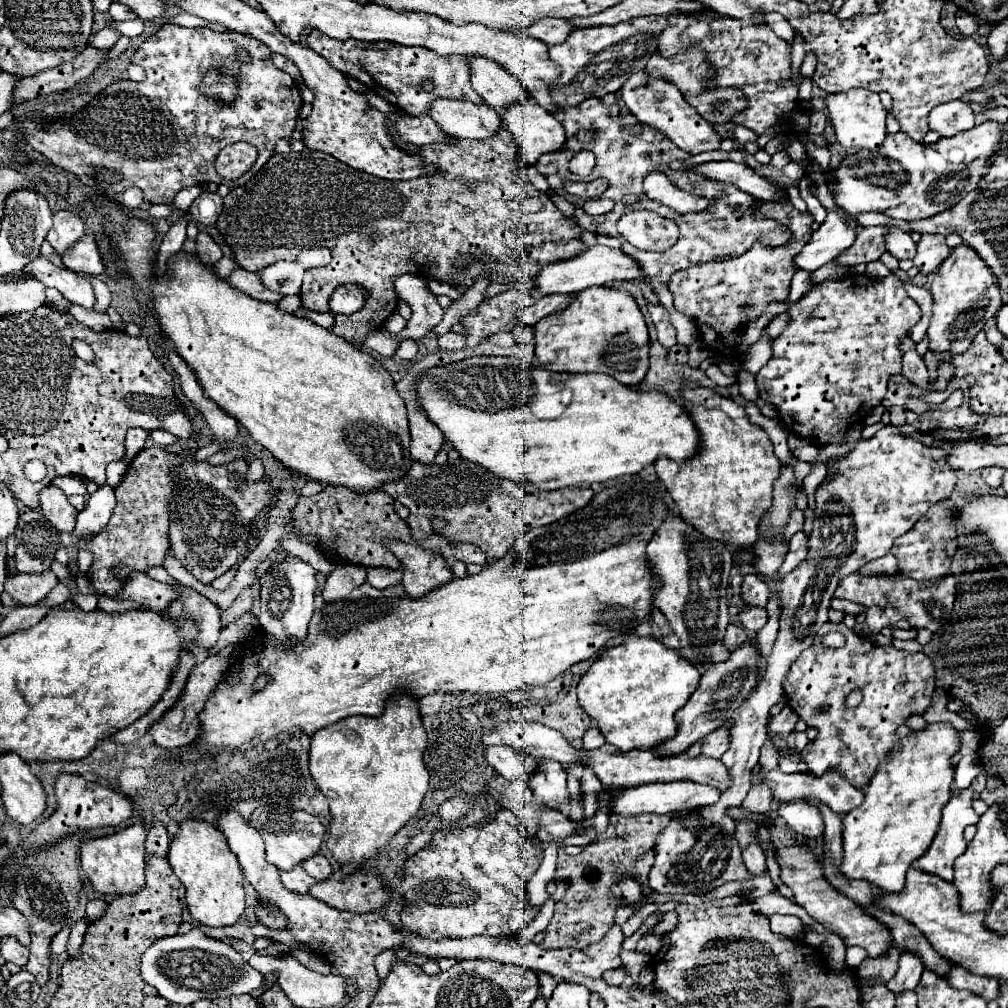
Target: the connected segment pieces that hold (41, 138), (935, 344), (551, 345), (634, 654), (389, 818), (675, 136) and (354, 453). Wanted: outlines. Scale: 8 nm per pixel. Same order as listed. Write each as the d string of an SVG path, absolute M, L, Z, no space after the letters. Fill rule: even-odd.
M164 24L154 36L146 38L139 49L135 52L132 62L146 70L146 80L144 82L116 82L110 84L106 90L102 90L84 110L74 114L74 124L72 120L58 120L52 126L44 128L38 122L24 122L24 134L28 144L44 154L52 164L74 172L80 180L86 178L100 178L100 170L108 170L114 174L120 174L122 178L112 182L106 180L96 180L96 186L106 194L106 196L116 196L122 194L126 188L136 186L144 192L144 200L150 204L172 204L176 192L186 186L198 186L206 182L214 184L226 184L230 188L238 184L246 184L264 164L266 160L274 154L274 146L280 138L286 138L294 132L296 120L298 120L298 110L302 106L300 92L292 80L290 74L284 70L276 68L270 62L270 48L262 46L256 38L246 38L244 34L238 32L214 32L206 26L198 28L182 28L174 24ZM246 48L250 52L250 62L240 64L236 62L236 50ZM210 70L218 70L220 74L228 74L236 80L236 96L230 104L220 102L214 96L206 96L202 88L202 80ZM234 142L250 142L258 148L258 160L256 166L252 166L242 178L236 182L230 182L216 174L214 168L214 158L218 152Z
M966 242L952 248L950 256L942 262L938 272L934 274L930 294L934 296L934 314L928 326L930 350L934 352L950 352L962 354L970 348L974 336L984 328L984 324L996 316L1002 306L1000 288L996 276L986 266L986 262L972 250Z
M590 286L574 294L572 302L534 326L536 362L552 372L602 372L620 384L636 386L648 372L648 328L626 288Z
M644 636L644 638L628 638L624 644L606 650L590 670L578 682L578 702L584 712L596 720L596 726L604 734L606 742L612 746L620 746L622 752L632 748L656 748L666 740L672 740L678 732L674 722L674 712L686 704L690 694L696 690L700 682L698 668L684 660L676 650L666 648L658 640Z
M408 694L392 696L378 718L350 716L312 736L310 774L330 804L332 838L328 846L340 864L364 866L368 860L376 858L390 844L394 834L418 812L428 790L428 770L422 762L424 750L426 732L420 722L418 702Z
M640 70L632 74L624 86L620 88L620 100L626 104L630 114L634 114L642 124L648 124L662 134L666 134L678 148L690 152L690 154L700 154L708 150L718 150L718 134L716 130L692 108L682 92L668 80L664 78L654 78L646 70Z
M106 208L102 212L114 224L108 226L108 230L120 246L122 258L116 258L116 266L136 280L138 300L158 316L162 332L194 370L204 392L226 414L234 416L276 460L310 480L346 486L356 494L378 490L382 484L394 482L410 470L412 458L408 452L410 432L406 406L394 388L392 376L372 354L362 352L306 318L286 314L276 310L274 304L254 300L230 288L212 268L200 264L198 258L186 252L174 254L168 260L168 270L160 282L148 284L148 278L154 276L150 270L154 228L142 220L128 218L116 208Z

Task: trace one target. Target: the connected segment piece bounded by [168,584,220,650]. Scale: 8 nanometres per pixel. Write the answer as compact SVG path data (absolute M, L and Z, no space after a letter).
M174 584L172 586L178 592L178 598L174 598L168 606L168 614L170 618L190 618L194 622L198 622L200 626L200 636L196 638L196 646L202 648L212 648L218 640L218 632L220 632L220 610L218 606L214 606L214 602L210 602L208 598L204 598L200 592L182 586L182 584Z

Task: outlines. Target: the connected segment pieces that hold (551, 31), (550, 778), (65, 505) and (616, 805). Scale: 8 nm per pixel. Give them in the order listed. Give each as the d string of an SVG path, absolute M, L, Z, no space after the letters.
M540 18L528 30L524 30L524 34L530 34L530 36L542 40L548 46L562 42L564 38L568 38L570 32L572 32L570 26L566 26L566 20L562 20L562 18Z
M554 760L542 762L536 774L532 774L532 790L534 798L544 806L560 808L564 802L568 802L564 766Z
M48 484L40 490L40 508L44 512L44 518L50 520L58 532L74 530L78 510L68 502L66 494L58 490L54 484Z
M690 780L682 782L666 782L666 784L642 784L634 788L626 788L620 796L610 796L612 802L612 812L620 814L672 814L672 812L682 812L682 810L694 810L694 808L704 808L716 804L720 798L720 788L714 788L710 784L698 784Z

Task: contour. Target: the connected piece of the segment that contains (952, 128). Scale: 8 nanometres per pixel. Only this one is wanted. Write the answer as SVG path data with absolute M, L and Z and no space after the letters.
M962 100L940 104L930 110L928 126L940 136L954 136L958 132L974 128L974 110Z

